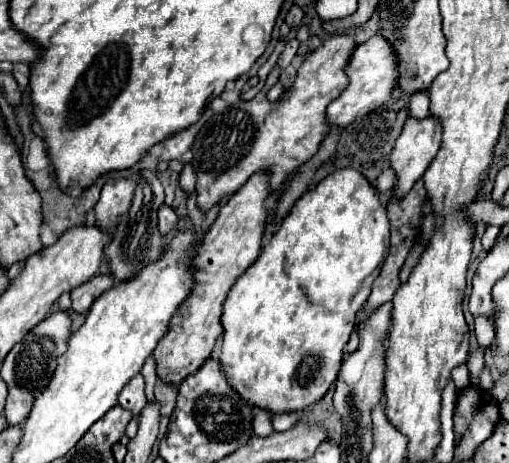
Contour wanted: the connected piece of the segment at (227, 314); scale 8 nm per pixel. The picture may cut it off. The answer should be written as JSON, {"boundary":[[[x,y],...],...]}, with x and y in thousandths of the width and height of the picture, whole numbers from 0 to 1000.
{"boundary":[[[658,367],[580,436],[528,531],[466,600],[442,648],[434,782],[446,816],[477,860],[540,894],[595,886],[635,860],[666,812],[674,747],[697,713],[697,678],[709,661],[697,652],[697,639],[717,600],[733,596],[752,570],[764,510],[760,445],[705,367]]]}

